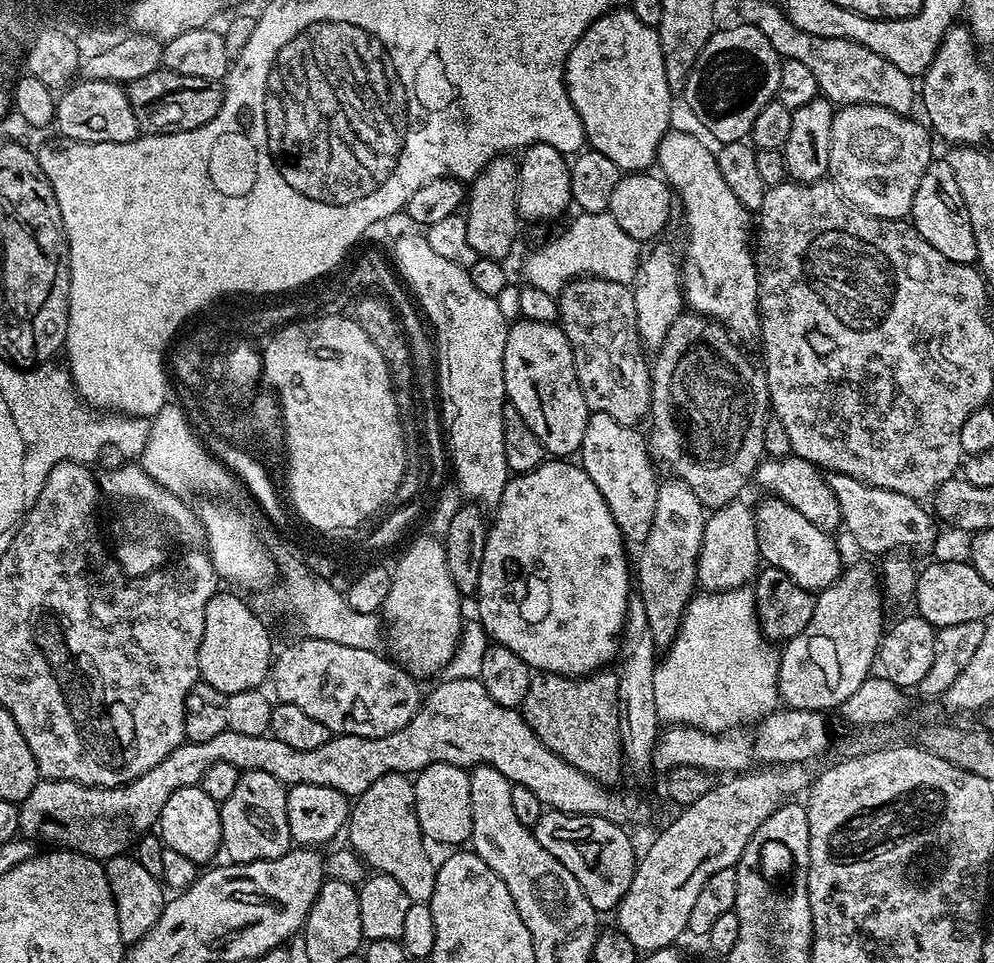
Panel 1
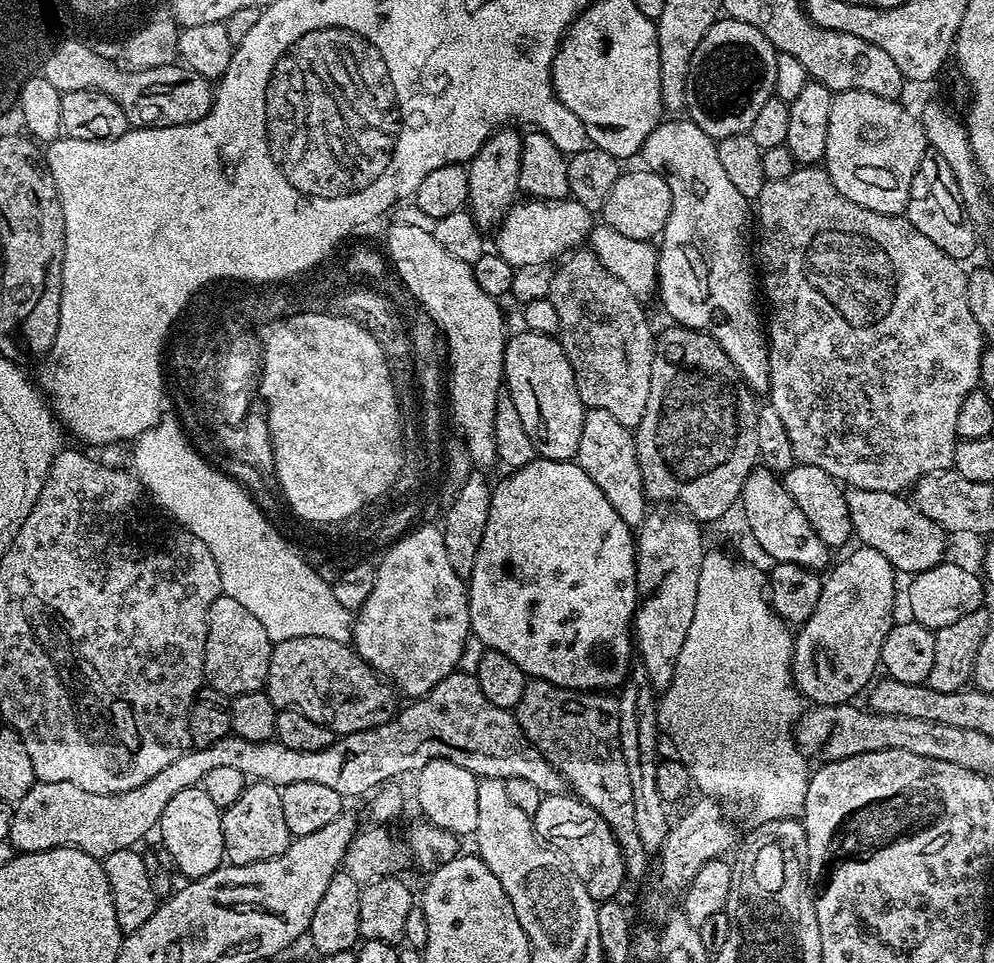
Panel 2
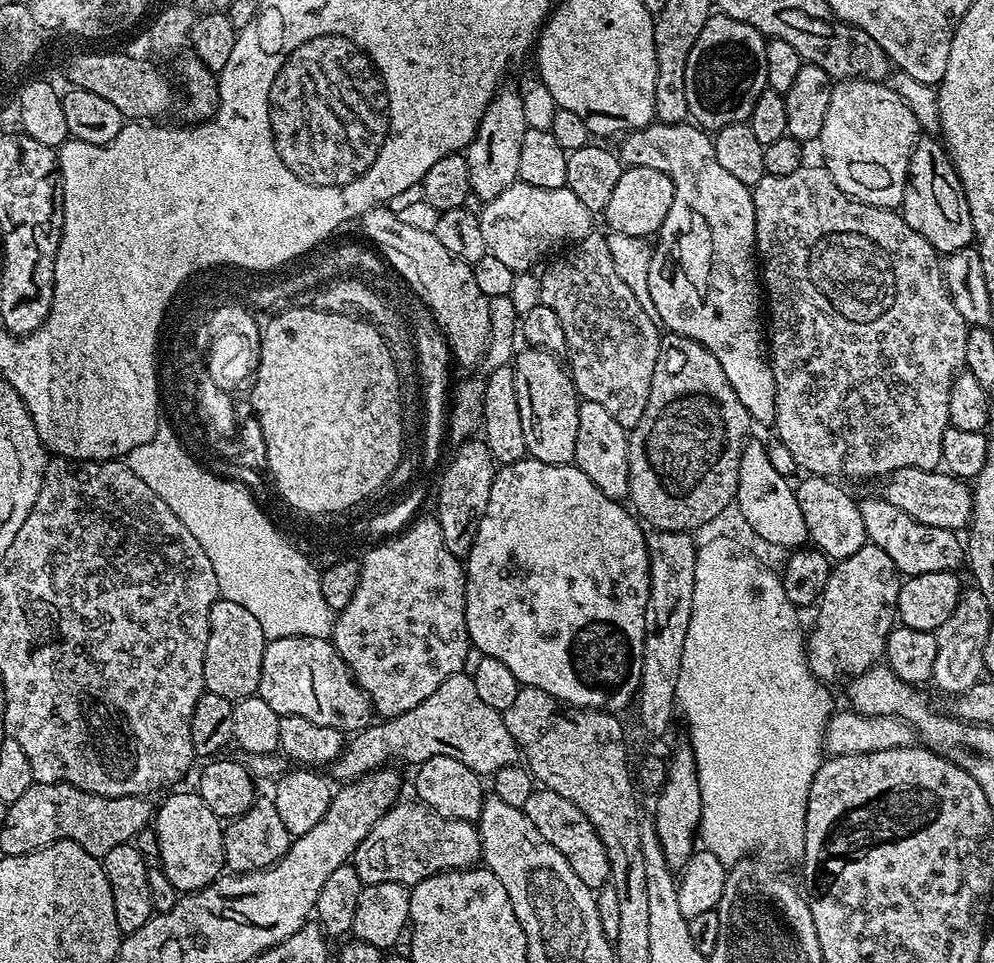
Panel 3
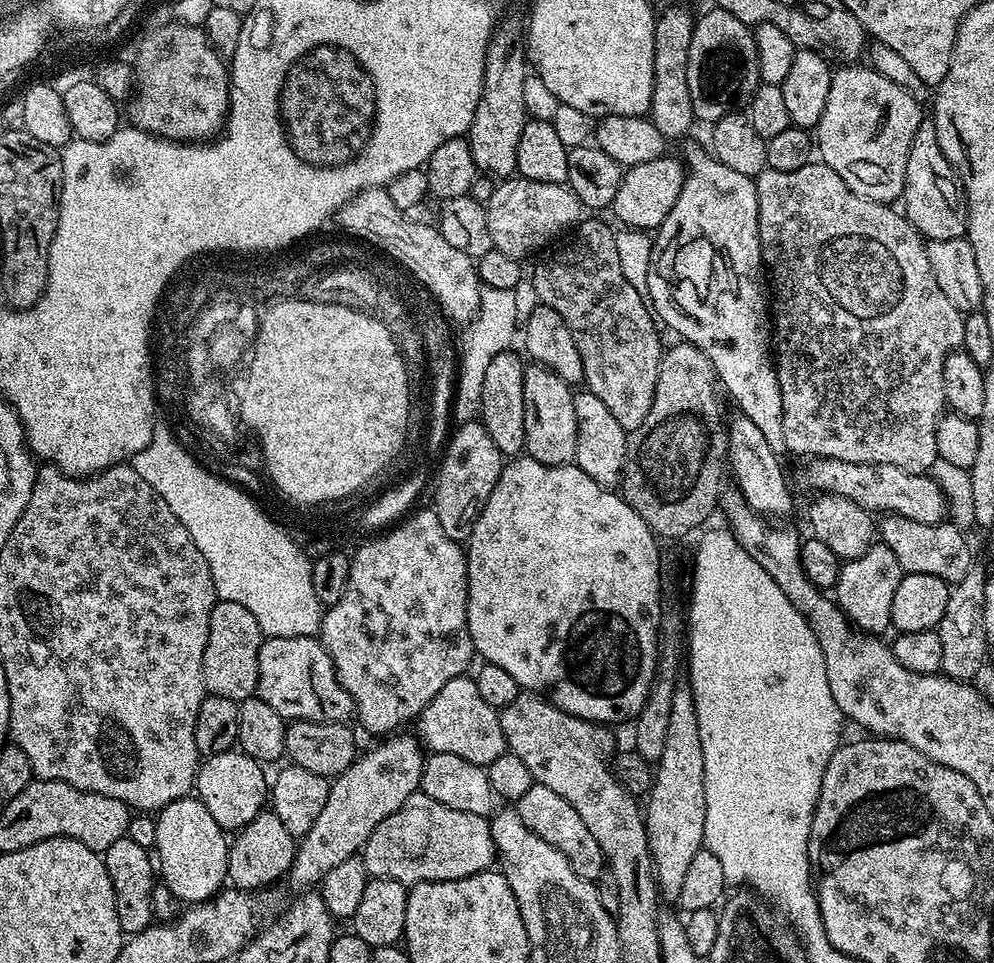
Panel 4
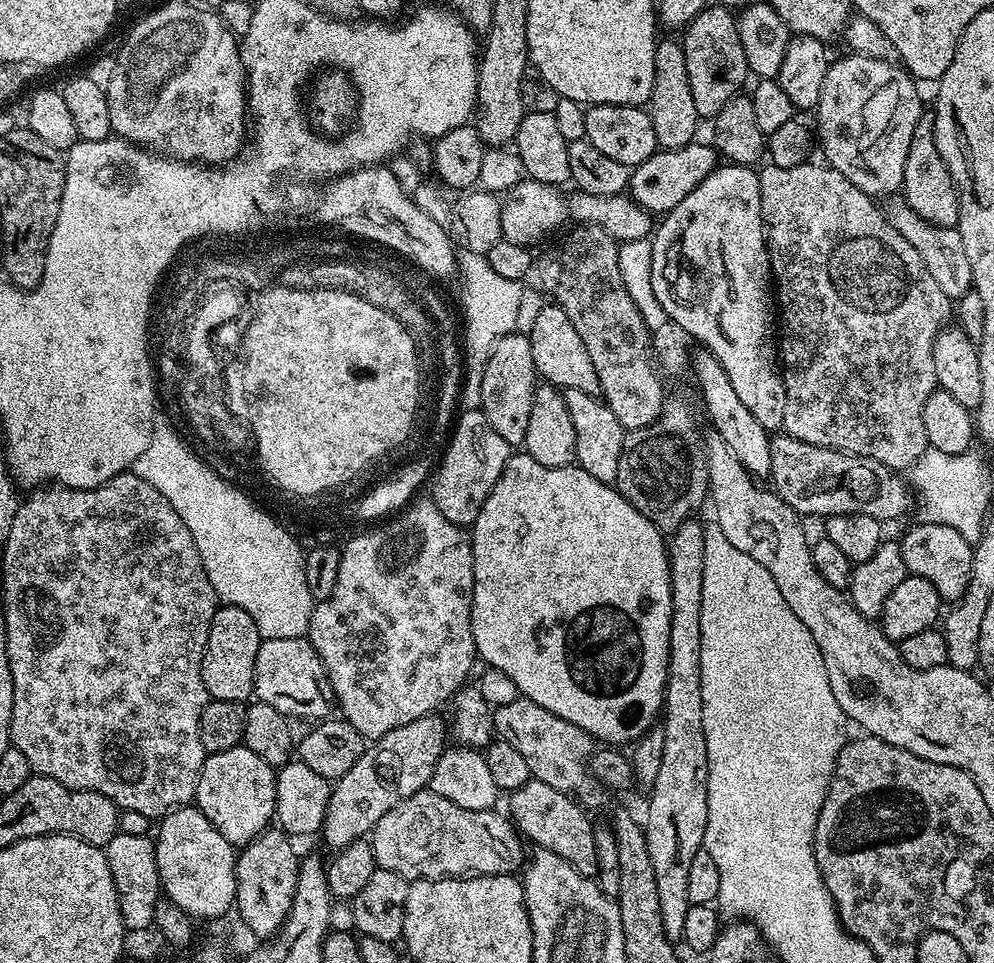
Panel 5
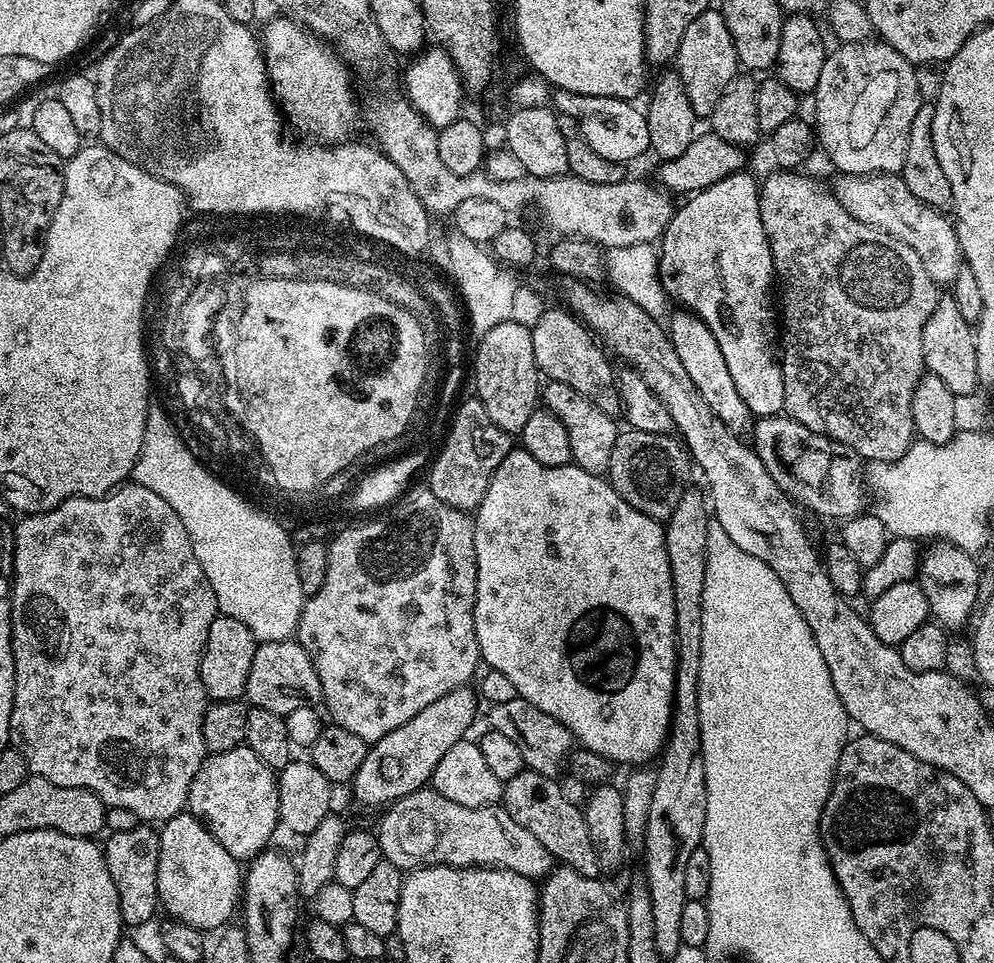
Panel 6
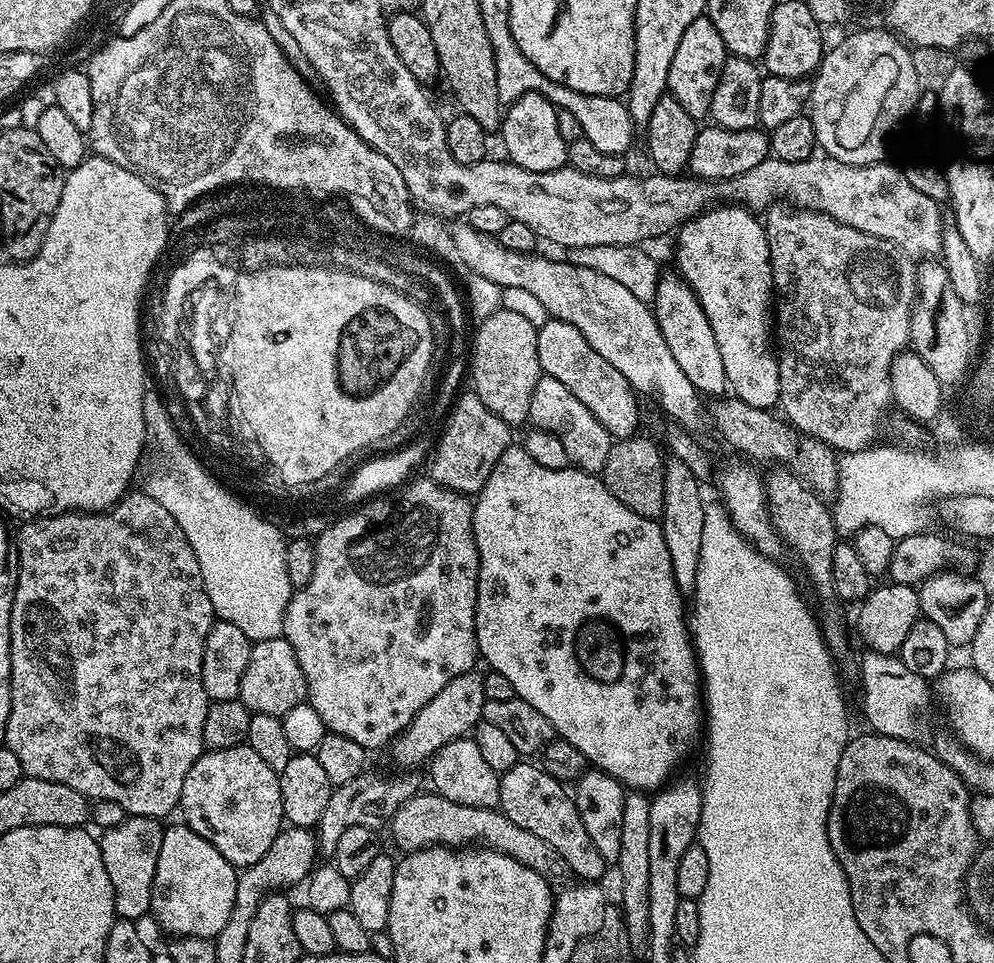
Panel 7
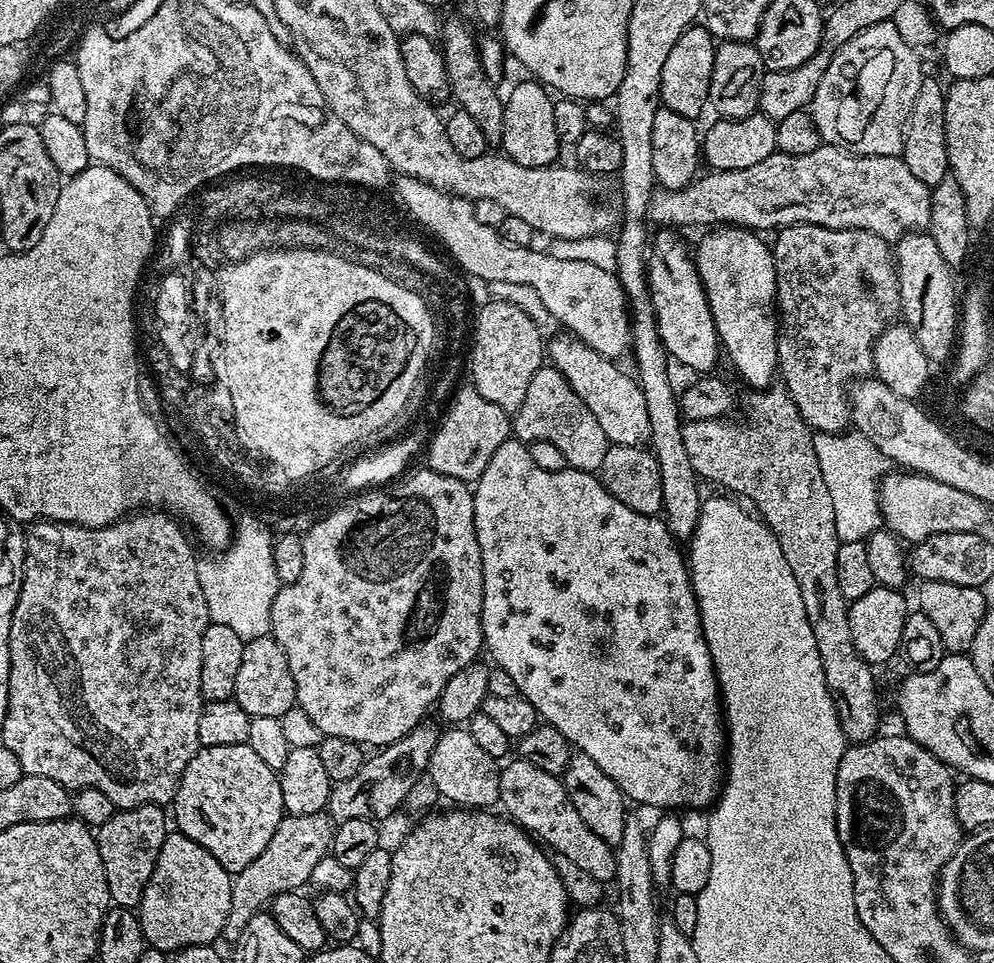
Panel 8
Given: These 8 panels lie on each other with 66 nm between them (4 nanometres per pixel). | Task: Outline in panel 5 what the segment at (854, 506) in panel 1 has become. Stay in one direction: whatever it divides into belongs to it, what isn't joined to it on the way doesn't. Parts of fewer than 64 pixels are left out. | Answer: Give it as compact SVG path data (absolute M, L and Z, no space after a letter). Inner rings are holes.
M921 522L916 524L904 537L899 537L900 553L909 573L926 578L934 590L938 590L941 601L955 602L962 598L970 582L972 549L974 544L962 538L958 530L950 526Z

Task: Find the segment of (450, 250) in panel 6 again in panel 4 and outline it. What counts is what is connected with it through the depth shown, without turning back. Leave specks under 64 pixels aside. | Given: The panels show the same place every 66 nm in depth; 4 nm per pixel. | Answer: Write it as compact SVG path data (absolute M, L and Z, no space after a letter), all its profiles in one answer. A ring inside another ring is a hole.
M483 287L480 292L480 308L471 323L462 329L458 338L458 371L451 403L451 417L457 425L475 423L482 408L482 385L486 378L487 367L492 358L509 351L518 334L520 321L516 310L514 290L497 290L494 287Z

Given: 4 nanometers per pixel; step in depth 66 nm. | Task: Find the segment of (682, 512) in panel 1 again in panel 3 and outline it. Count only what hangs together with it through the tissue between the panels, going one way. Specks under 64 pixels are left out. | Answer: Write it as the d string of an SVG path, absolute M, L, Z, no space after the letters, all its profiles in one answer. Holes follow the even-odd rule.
M652 530L647 533L648 565L650 566L650 598L646 642L642 650L642 678L640 691L636 693L635 708L640 714L640 724L648 736L664 736L672 724L672 715L677 715L676 691L678 674L682 670L682 646L686 646L686 630L690 630L690 614L694 610L694 562L697 544L687 532L661 532Z

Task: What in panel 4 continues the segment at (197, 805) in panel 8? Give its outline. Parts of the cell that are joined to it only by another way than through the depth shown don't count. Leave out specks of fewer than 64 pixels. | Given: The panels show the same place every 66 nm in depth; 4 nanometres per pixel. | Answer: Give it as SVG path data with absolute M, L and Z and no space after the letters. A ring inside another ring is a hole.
M242 751L214 754L197 767L194 792L206 806L206 810L210 810L210 815L220 828L239 830L265 811L266 801L270 796L270 780L269 777L264 777L263 771L265 769L260 761L250 758Z

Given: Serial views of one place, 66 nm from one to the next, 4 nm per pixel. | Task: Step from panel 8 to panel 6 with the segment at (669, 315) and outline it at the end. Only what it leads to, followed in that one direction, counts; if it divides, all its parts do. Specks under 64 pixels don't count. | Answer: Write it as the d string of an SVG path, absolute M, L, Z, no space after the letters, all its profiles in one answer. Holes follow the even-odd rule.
M676 311L671 313L667 321L669 324L666 324L666 331L679 360L682 361L682 367L686 369L686 374L690 374L694 386L698 386L698 394L702 394L703 400L710 405L710 410L714 410L714 414L718 414L718 418L726 422L731 432L747 433L754 420L753 414L746 406L746 402L742 402L742 394L738 394L734 378L730 378L726 358L722 358L722 349L718 347L714 334L710 334L710 326L706 326L706 322L702 322L693 312Z

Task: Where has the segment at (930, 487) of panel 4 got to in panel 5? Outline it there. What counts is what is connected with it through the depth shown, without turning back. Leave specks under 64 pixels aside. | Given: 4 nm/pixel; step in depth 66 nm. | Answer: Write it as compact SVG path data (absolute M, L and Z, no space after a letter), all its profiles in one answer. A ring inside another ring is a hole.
M784 432L773 435L770 442L770 480L773 480L773 489L803 517L866 514L875 520L887 522L906 515L914 501L909 481L899 471L887 468L874 458L814 446Z

